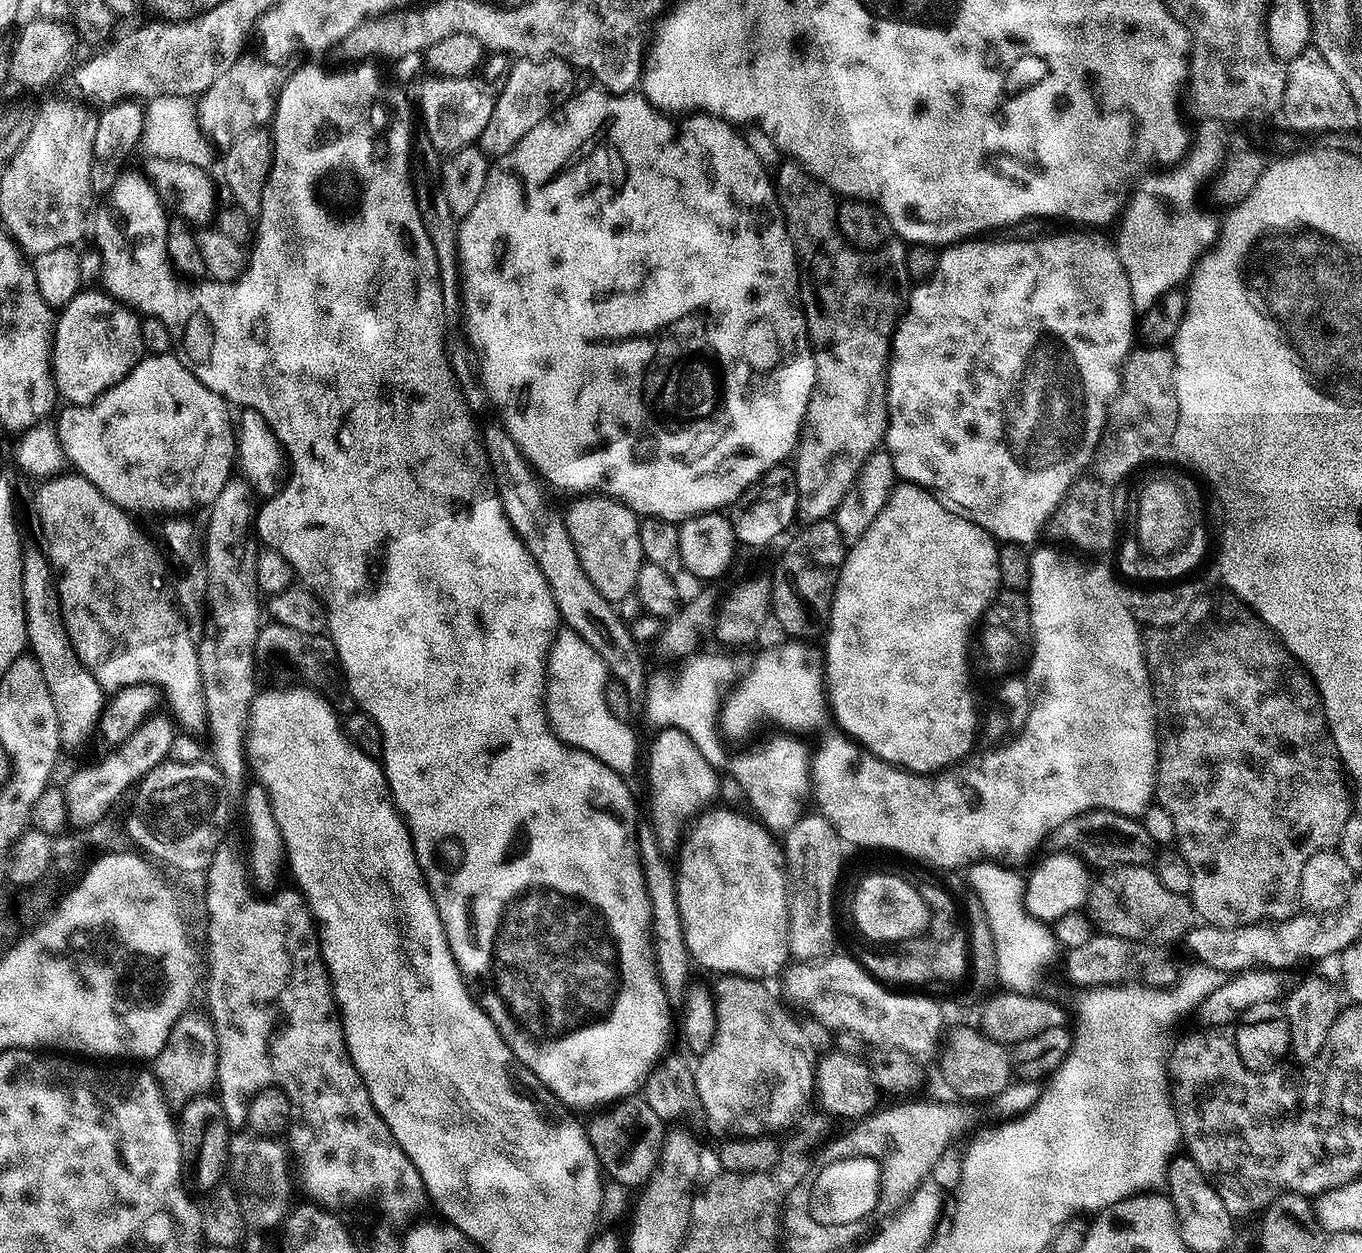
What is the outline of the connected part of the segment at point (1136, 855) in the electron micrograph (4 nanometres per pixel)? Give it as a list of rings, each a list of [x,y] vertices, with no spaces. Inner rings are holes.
[[[1095,808],[1062,822],[1052,831],[1051,843],[1053,849],[1076,853],[1092,870],[1111,870],[1124,864],[1148,866],[1154,860],[1154,842],[1143,823],[1135,816],[1123,816],[1105,808]]]

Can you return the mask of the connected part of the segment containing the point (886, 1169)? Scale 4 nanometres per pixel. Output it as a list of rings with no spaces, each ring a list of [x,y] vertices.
[[[908,1102],[875,1111],[861,1119],[855,1125],[852,1136],[853,1151],[860,1156],[871,1156],[879,1162],[881,1168],[881,1186],[877,1211],[881,1215],[893,1215],[904,1208],[909,1198],[916,1193],[917,1187],[927,1181],[927,1176],[945,1154],[948,1146],[958,1139],[970,1126],[972,1114],[969,1108],[960,1102]]]

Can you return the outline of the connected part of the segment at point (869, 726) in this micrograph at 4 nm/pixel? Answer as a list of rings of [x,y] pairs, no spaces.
[[[897,483],[893,488],[886,506],[870,524],[870,530],[862,534],[847,549],[844,565],[840,568],[840,577],[834,590],[832,609],[828,615],[826,633],[828,641],[824,644],[822,671],[828,697],[831,719],[836,719],[835,727],[843,735],[853,739],[870,754],[893,764],[895,768],[905,768],[908,772],[921,774],[939,774],[951,769],[955,760],[960,760],[968,752],[972,743],[977,743],[976,727],[980,724],[980,712],[976,709],[976,692],[972,689],[972,676],[968,673],[968,639],[972,636],[972,627],[981,623],[988,605],[1001,587],[998,570],[997,541],[992,539],[985,528],[978,526],[959,511],[953,510],[947,503],[941,502],[931,491],[919,484]]]

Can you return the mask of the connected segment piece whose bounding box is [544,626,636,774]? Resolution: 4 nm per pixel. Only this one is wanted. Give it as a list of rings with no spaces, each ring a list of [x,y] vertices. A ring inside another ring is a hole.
[[[567,626],[561,627],[548,645],[548,674],[544,681],[544,709],[548,715],[548,726],[552,733],[569,748],[577,748],[579,752],[589,752],[615,772],[628,774],[636,764],[636,736],[632,733],[628,720],[619,720],[610,714],[610,706],[606,706],[606,686],[610,683],[610,675],[602,658],[598,656],[584,638]]]

